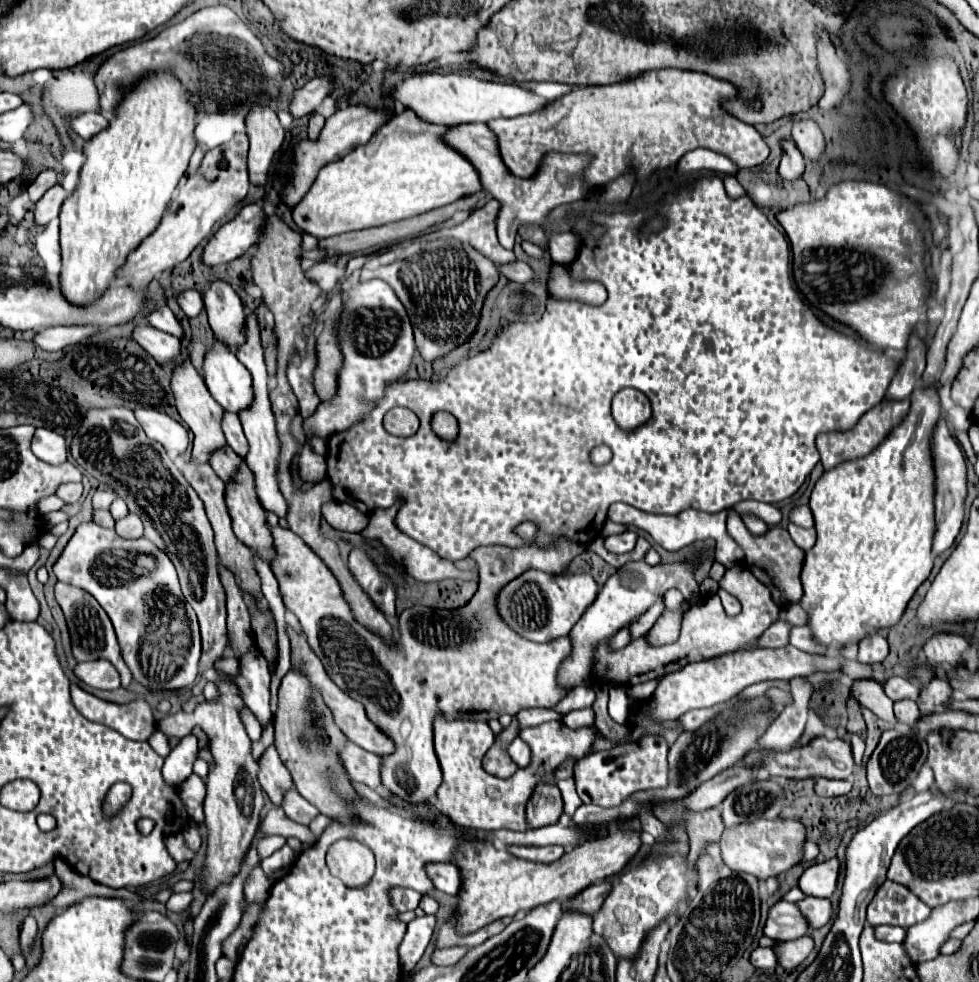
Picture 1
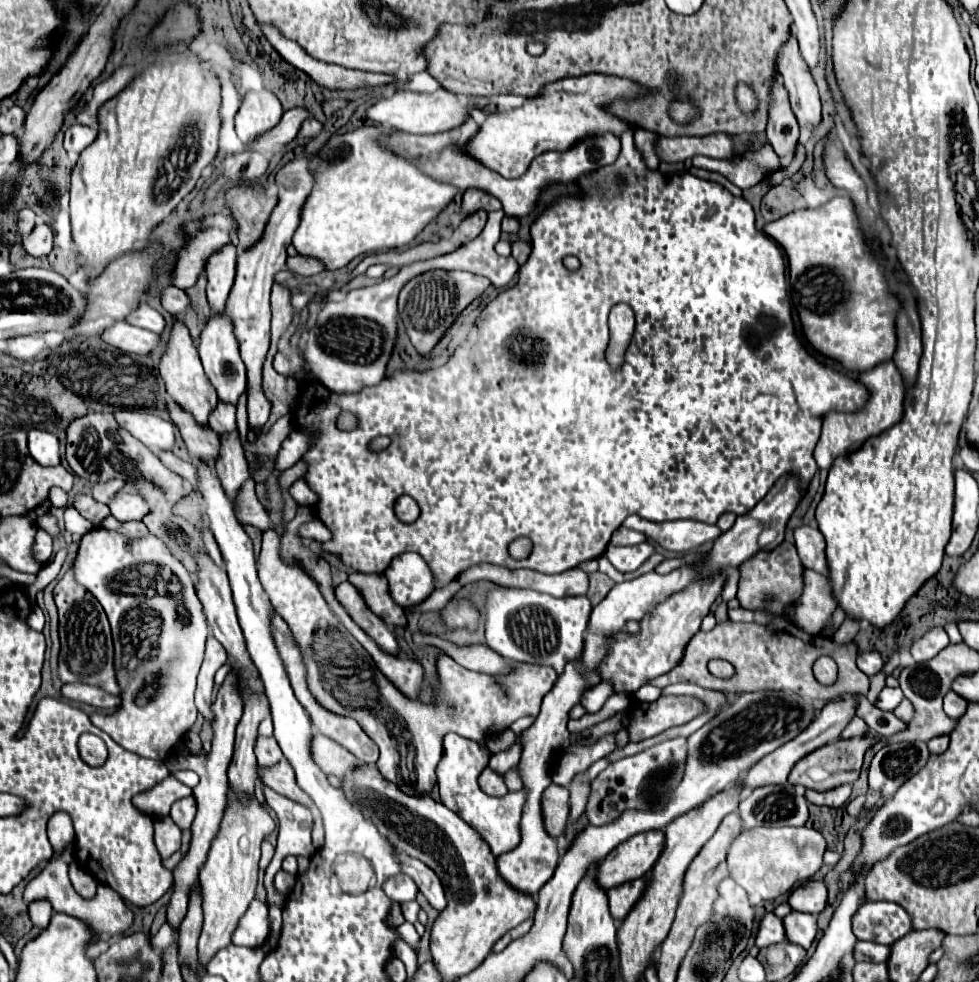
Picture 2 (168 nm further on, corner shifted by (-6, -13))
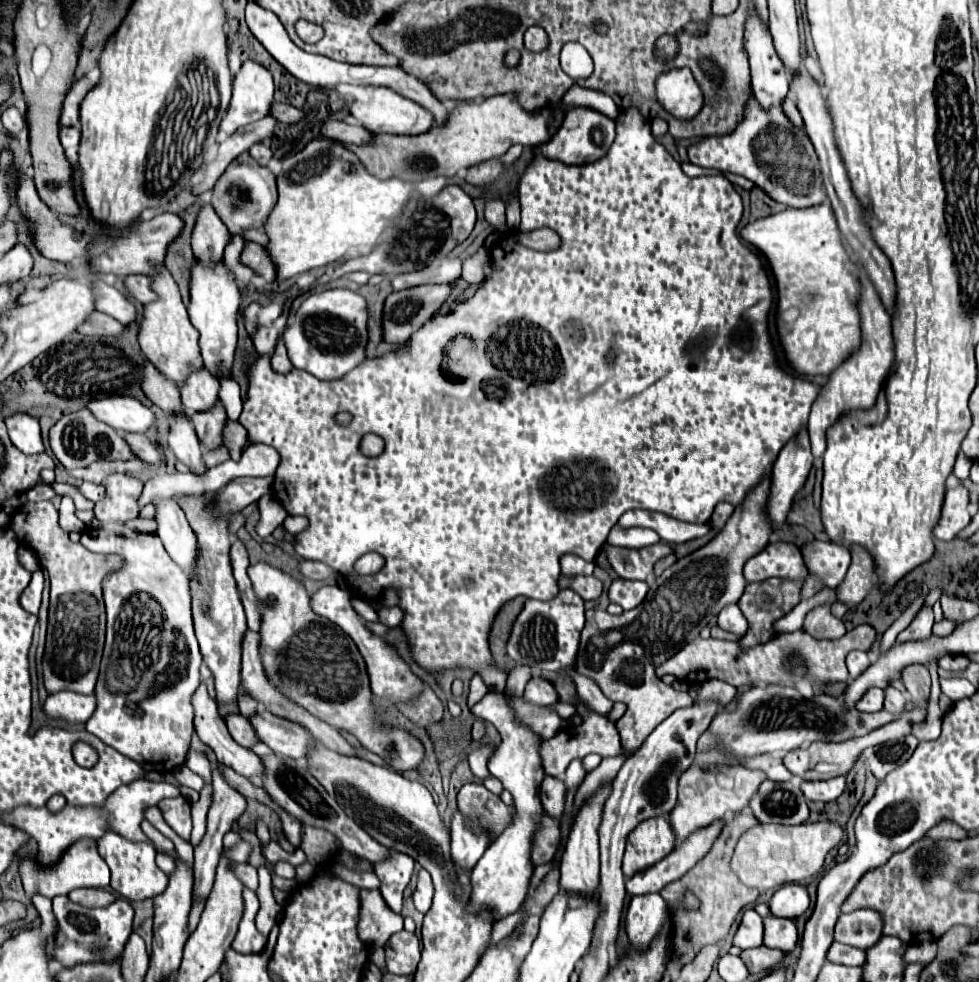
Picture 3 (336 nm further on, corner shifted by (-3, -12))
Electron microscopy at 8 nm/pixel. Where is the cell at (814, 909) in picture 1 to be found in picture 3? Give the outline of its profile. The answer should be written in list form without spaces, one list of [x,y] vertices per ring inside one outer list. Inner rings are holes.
[[[776,916],[764,918],[764,946],[790,952],[794,950],[796,940],[798,940],[798,932],[794,920],[776,918]]]

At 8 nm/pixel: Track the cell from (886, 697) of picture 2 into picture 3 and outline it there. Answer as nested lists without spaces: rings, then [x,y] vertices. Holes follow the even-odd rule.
[[[870,688],[870,692],[866,692],[866,696],[862,696],[862,700],[858,700],[856,710],[878,712],[878,710],[882,710],[882,702],[884,702],[884,692],[880,688]]]

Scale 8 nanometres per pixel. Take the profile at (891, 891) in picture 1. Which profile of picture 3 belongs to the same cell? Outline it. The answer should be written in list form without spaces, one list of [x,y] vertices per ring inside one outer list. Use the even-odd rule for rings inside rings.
[[[856,910],[850,914],[840,914],[834,926],[834,940],[868,950],[882,936],[882,918],[874,910]]]

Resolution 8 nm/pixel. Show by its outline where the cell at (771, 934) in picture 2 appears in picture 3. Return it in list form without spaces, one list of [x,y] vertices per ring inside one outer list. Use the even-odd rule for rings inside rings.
[[[748,908],[744,914],[742,914],[742,922],[734,934],[734,940],[732,944],[740,950],[748,950],[748,948],[758,948],[762,946],[762,932],[764,932],[764,926],[762,926],[762,918],[752,910]]]

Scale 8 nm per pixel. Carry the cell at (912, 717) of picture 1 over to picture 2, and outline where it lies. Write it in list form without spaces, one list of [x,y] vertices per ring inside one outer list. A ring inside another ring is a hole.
[[[903,699],[901,701],[901,705],[893,711],[901,721],[905,721],[905,723],[909,723],[911,719],[913,719],[913,705],[911,705],[911,701],[907,701],[907,699]]]

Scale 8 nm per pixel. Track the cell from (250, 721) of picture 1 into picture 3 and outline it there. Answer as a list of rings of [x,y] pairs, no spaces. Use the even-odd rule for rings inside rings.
[[[242,684],[238,688],[238,706],[240,706],[240,714],[242,716],[252,716],[256,712],[256,700],[248,698],[248,696],[242,696]]]

